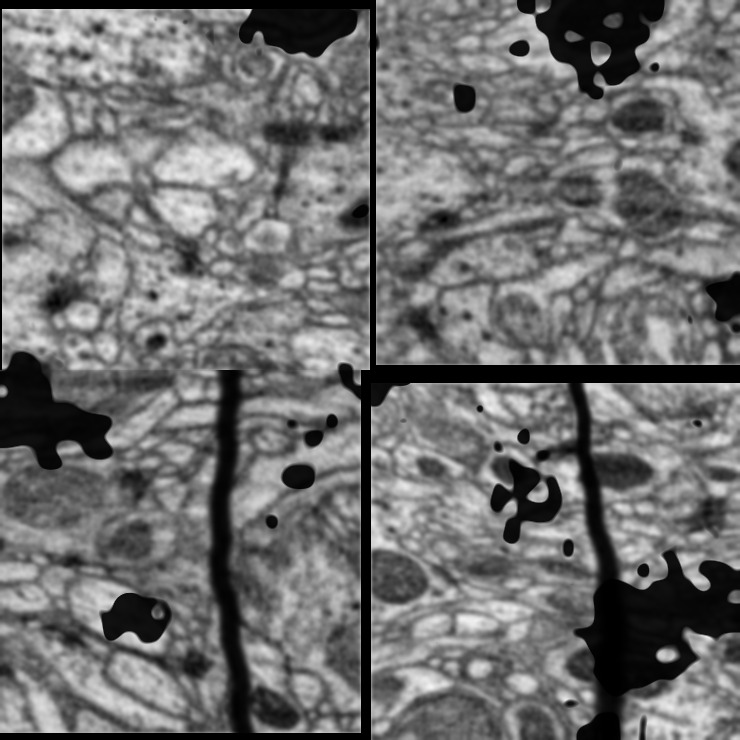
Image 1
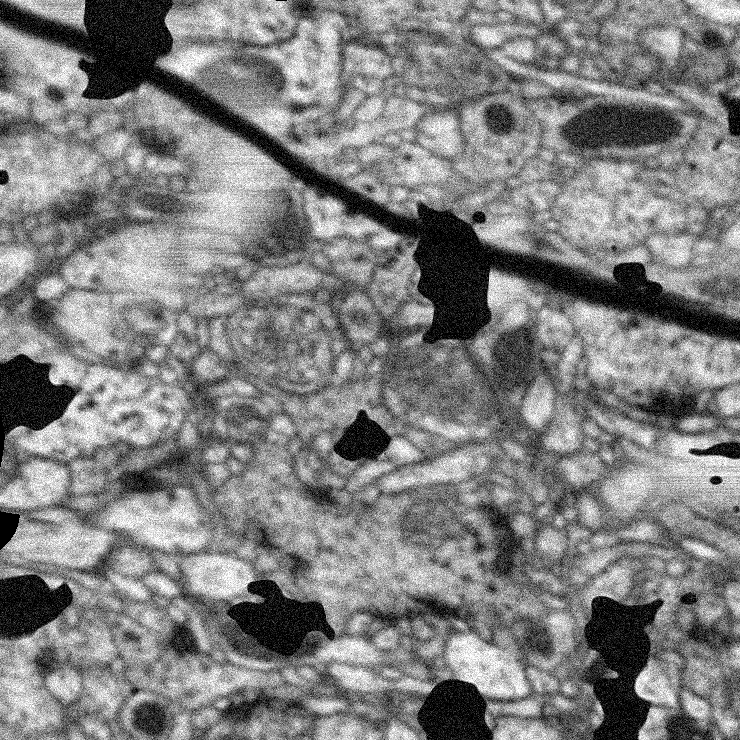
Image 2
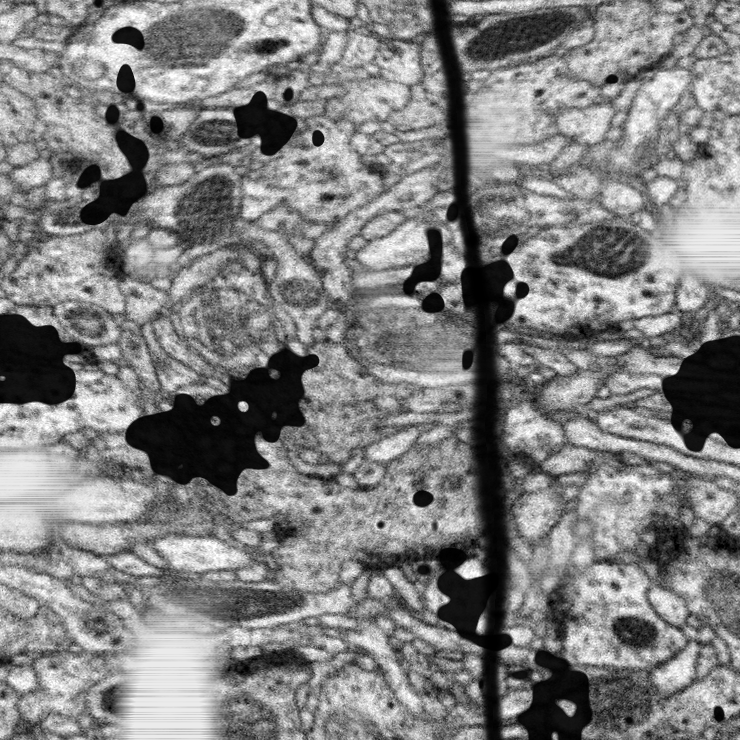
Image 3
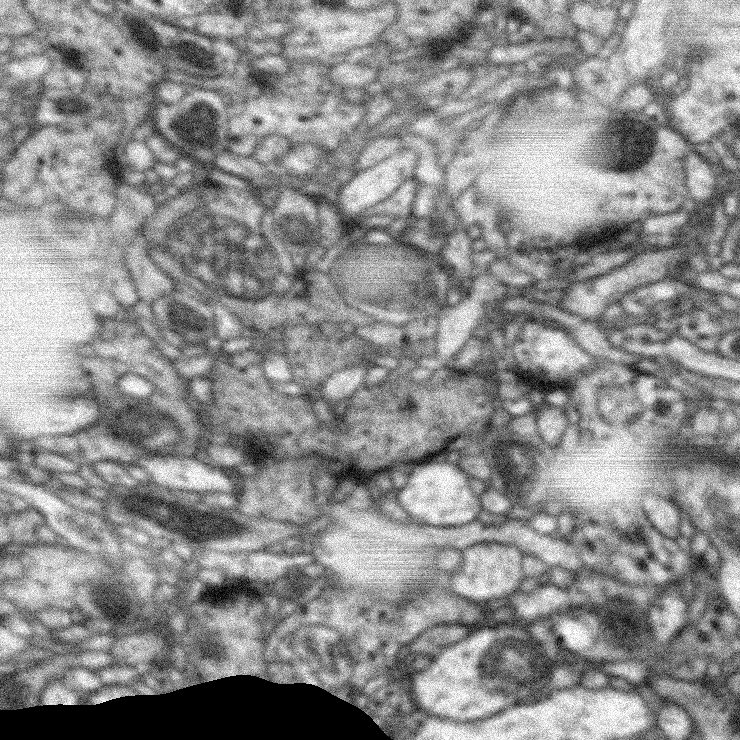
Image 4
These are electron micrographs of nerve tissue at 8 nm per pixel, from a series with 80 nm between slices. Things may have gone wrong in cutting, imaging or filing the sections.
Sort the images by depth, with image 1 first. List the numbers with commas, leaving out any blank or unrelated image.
1, 2, 3, 4

